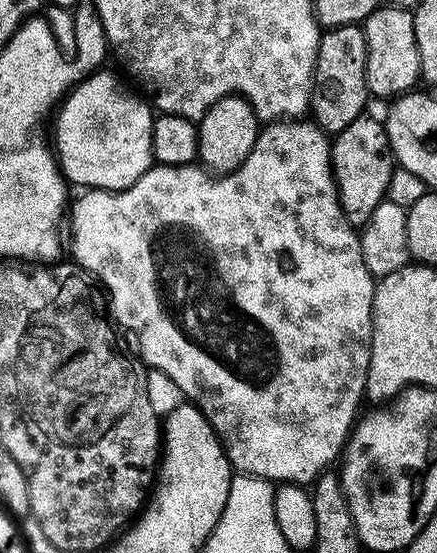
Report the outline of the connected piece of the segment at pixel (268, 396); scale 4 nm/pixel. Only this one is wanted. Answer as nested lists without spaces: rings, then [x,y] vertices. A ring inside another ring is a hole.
[[[284,119],[281,121],[273,121],[264,124],[259,131],[259,138],[253,147],[253,151],[245,159],[245,163],[241,163],[241,167],[237,167],[231,173],[225,173],[219,176],[211,176],[206,168],[200,167],[198,164],[190,165],[161,165],[155,163],[151,169],[145,171],[143,175],[132,186],[125,190],[105,190],[88,188],[79,198],[74,198],[73,204],[69,209],[69,229],[71,225],[71,237],[69,233],[69,253],[73,256],[74,264],[79,265],[82,269],[88,269],[93,276],[98,279],[100,285],[109,294],[110,300],[113,302],[114,308],[118,310],[117,316],[119,321],[137,338],[137,345],[143,348],[141,357],[151,369],[159,369],[165,375],[169,375],[169,379],[173,379],[173,383],[177,383],[177,387],[181,387],[184,398],[190,404],[195,405],[207,417],[208,422],[212,425],[212,429],[223,445],[223,450],[227,454],[228,460],[231,462],[232,470],[238,471],[240,474],[249,477],[261,477],[264,481],[272,483],[286,483],[289,485],[310,486],[323,473],[328,472],[332,468],[331,465],[340,460],[341,454],[347,444],[348,437],[351,436],[351,430],[357,421],[357,414],[360,412],[359,404],[364,404],[365,394],[367,392],[367,372],[369,371],[369,359],[371,358],[371,337],[374,334],[375,316],[372,313],[374,307],[374,295],[376,278],[367,266],[367,259],[363,242],[360,234],[357,232],[356,226],[347,220],[347,214],[343,212],[343,205],[339,201],[339,186],[335,184],[335,170],[333,168],[333,158],[331,155],[332,138],[324,133],[314,120],[311,119]]]

